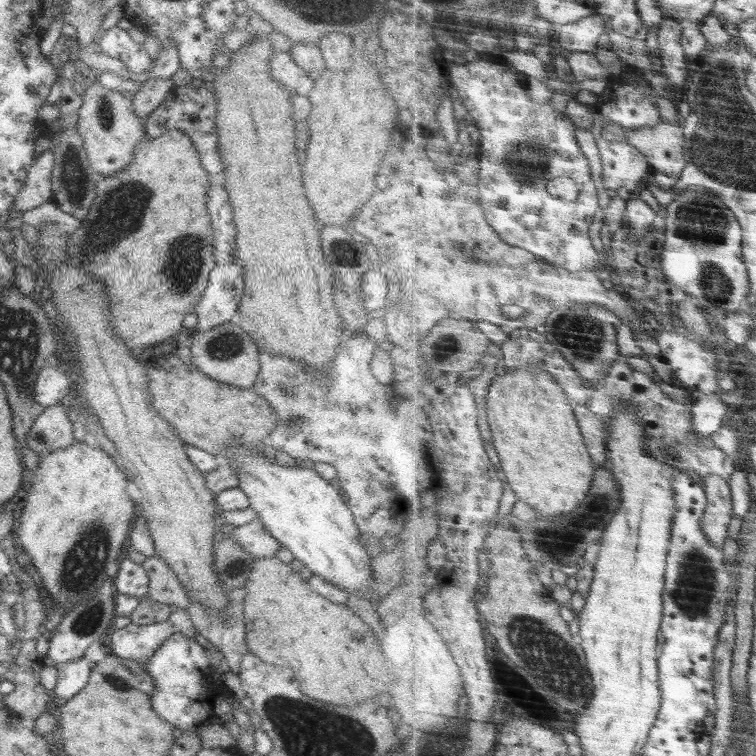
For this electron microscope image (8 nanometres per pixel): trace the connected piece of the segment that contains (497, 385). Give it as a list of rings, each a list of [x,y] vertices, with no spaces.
[[[522,365],[507,373],[500,370],[489,388],[487,410],[493,443],[501,460],[501,473],[509,481],[517,498],[532,504],[544,517],[564,517],[575,512],[591,493],[597,469],[577,414],[574,414],[566,390],[556,376],[534,365]]]

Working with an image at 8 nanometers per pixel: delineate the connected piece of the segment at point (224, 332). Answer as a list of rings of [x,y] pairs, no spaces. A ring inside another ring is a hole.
[[[234,322],[215,326],[206,332],[196,330],[186,343],[191,349],[192,362],[208,378],[233,387],[251,389],[259,371],[257,344]]]

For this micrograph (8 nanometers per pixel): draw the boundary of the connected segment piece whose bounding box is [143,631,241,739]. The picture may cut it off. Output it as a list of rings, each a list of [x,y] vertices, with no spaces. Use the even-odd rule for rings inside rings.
[[[176,631],[166,638],[143,668],[154,678],[154,685],[150,687],[152,709],[173,726],[175,739],[187,732],[201,737],[203,728],[223,725],[229,714],[241,707],[232,692],[221,683],[219,674],[209,663],[205,648],[181,632]]]

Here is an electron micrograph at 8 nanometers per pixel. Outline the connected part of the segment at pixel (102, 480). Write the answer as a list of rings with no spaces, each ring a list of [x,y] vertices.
[[[74,440],[66,449],[42,457],[35,470],[35,482],[24,502],[18,532],[13,535],[17,546],[26,551],[40,574],[42,589],[52,600],[52,610],[63,608],[65,614],[72,612],[79,603],[94,596],[106,580],[113,579],[120,568],[122,546],[129,537],[131,522],[138,511],[127,492],[130,480],[118,465],[116,456],[108,455],[101,448],[91,448],[84,441]]]

